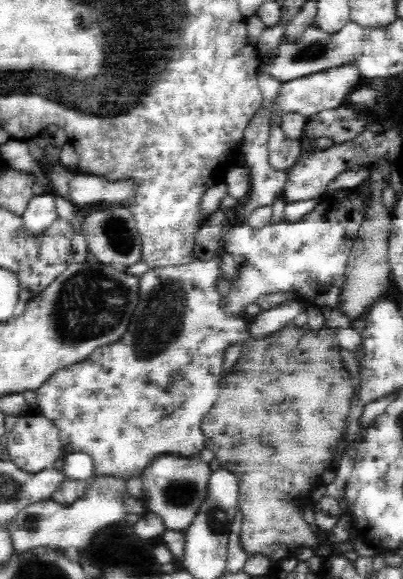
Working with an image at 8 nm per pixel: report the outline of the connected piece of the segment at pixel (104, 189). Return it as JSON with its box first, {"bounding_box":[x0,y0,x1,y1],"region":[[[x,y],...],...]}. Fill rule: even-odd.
{"bounding_box":[68,173,130,208],"region":[[[78,173],[68,179],[68,198],[75,207],[86,208],[86,205],[107,204],[117,202],[124,204],[130,198],[130,184],[111,182],[97,175]]]}

